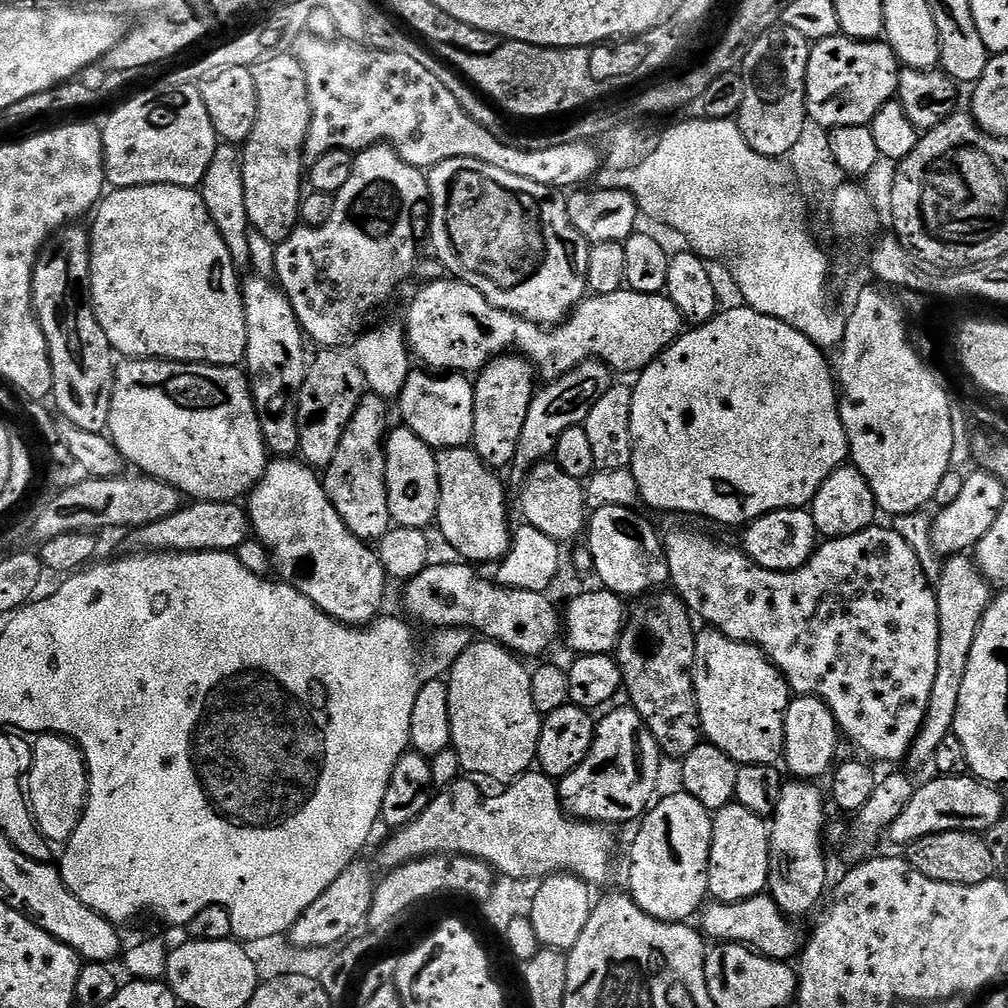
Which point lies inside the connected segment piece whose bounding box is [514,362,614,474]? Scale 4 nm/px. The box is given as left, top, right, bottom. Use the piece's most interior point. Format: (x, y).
(565, 404)

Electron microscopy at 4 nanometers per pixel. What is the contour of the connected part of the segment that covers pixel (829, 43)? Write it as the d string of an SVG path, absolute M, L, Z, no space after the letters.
M843 34L812 44L806 70L809 121L827 130L863 128L897 95L902 65L887 42L852 40Z

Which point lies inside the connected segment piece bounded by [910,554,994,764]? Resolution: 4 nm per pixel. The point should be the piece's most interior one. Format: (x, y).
(963, 596)

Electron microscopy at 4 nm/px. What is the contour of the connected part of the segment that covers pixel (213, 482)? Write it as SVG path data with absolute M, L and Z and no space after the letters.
M128 358L123 363L116 370L116 385L112 388L110 418L106 432L112 443L116 445L116 449L124 455L125 461L131 467L133 464L134 467L140 468L136 470L139 470L143 475L151 476L153 480L160 480L163 484L176 488L181 497L192 502L205 500L206 502L230 504L247 497L260 479L264 477L264 471L270 463L268 445L265 444L264 435L260 429L256 403L252 400L252 385L247 375L239 367L216 368L213 364L178 364L175 360L133 360Z

